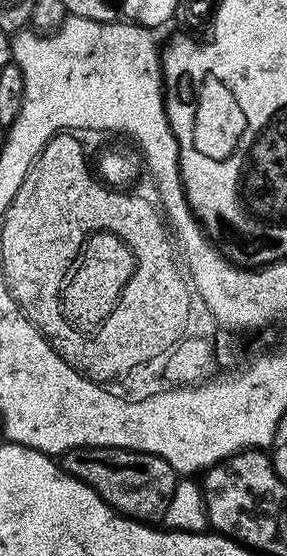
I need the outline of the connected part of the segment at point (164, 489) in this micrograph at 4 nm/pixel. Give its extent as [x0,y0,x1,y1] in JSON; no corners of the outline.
[59,449,179,523]

